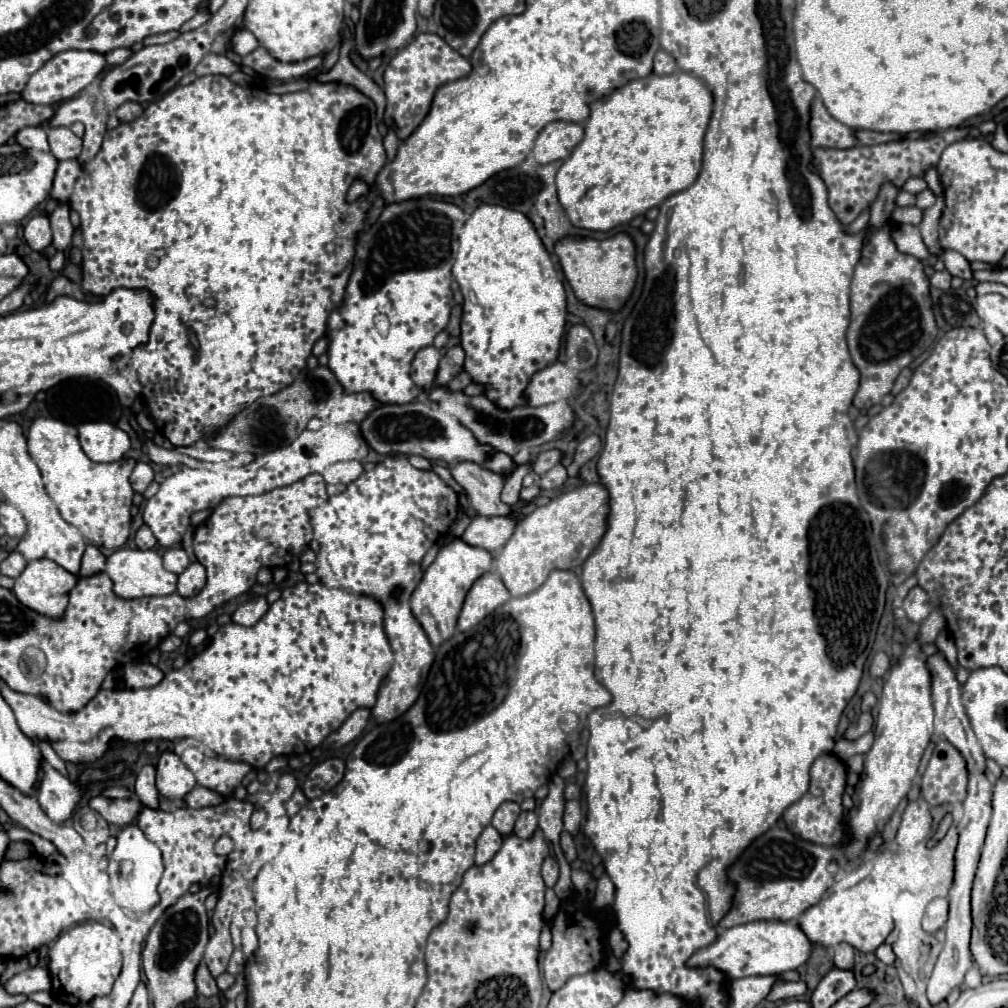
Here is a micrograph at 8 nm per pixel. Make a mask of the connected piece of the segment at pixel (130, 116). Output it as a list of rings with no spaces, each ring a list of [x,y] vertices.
[[[126,102],[116,110],[116,116],[118,116],[120,122],[132,122],[140,114],[142,114],[142,106],[136,104],[136,102]]]

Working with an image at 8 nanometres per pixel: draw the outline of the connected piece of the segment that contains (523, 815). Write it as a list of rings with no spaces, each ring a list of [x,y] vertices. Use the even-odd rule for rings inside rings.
[[[520,812],[518,820],[516,820],[516,826],[514,826],[514,834],[518,838],[530,838],[536,828],[538,828],[536,812]]]

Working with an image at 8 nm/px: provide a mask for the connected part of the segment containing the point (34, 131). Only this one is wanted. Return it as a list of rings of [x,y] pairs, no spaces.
[[[28,126],[16,132],[16,142],[22,148],[36,148],[42,152],[48,152],[48,140],[46,140],[46,128],[44,126]]]

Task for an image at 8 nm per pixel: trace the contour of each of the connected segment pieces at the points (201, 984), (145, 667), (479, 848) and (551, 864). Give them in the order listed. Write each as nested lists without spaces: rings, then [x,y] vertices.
[[[200,964],[198,970],[196,970],[196,986],[198,986],[198,992],[204,994],[206,998],[216,996],[220,992],[214,978],[212,978],[212,974],[208,972],[208,968],[204,968],[204,964]]]
[[[128,664],[124,666],[124,684],[128,688],[150,688],[158,684],[164,674],[152,664]]]
[[[486,826],[476,842],[476,866],[490,862],[500,846],[502,846],[502,836],[496,832],[496,828]]]
[[[546,858],[544,864],[542,864],[542,878],[546,882],[548,888],[554,888],[556,880],[558,880],[558,862],[554,858]]]

